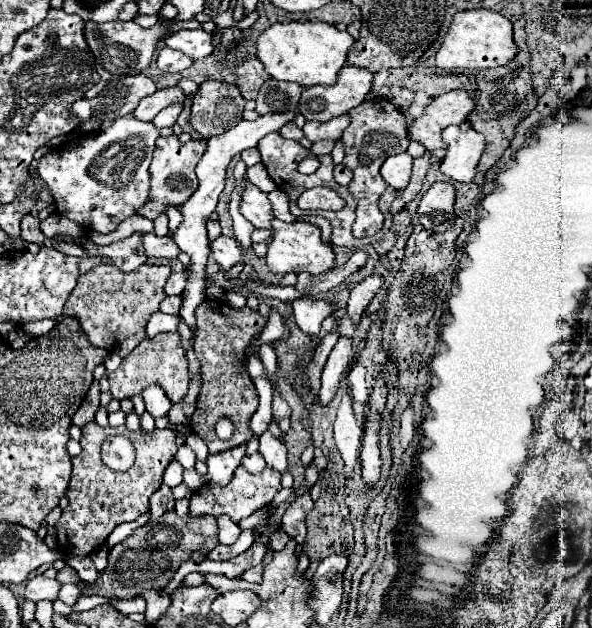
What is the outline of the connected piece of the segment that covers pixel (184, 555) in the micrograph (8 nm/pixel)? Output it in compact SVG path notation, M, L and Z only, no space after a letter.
M175 511L165 513L159 521L149 521L143 527L135 529L123 543L115 545L109 551L109 565L99 573L97 583L91 585L85 593L99 593L105 597L121 597L133 599L137 593L145 589L163 589L167 581L175 575L179 565L191 559L193 551L207 555L217 543L217 525L215 519L193 519L193 517L177 517Z

